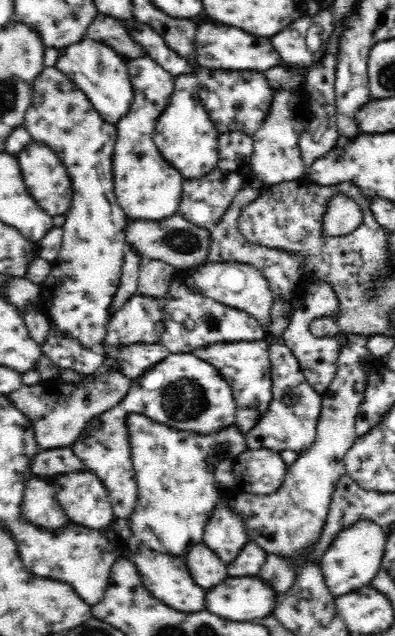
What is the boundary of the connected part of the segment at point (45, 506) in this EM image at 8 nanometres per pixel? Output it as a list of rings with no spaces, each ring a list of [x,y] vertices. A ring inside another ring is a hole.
[[[41,477],[30,478],[24,484],[20,509],[22,521],[44,531],[59,533],[72,524],[72,520],[66,515],[56,498],[54,485]]]

